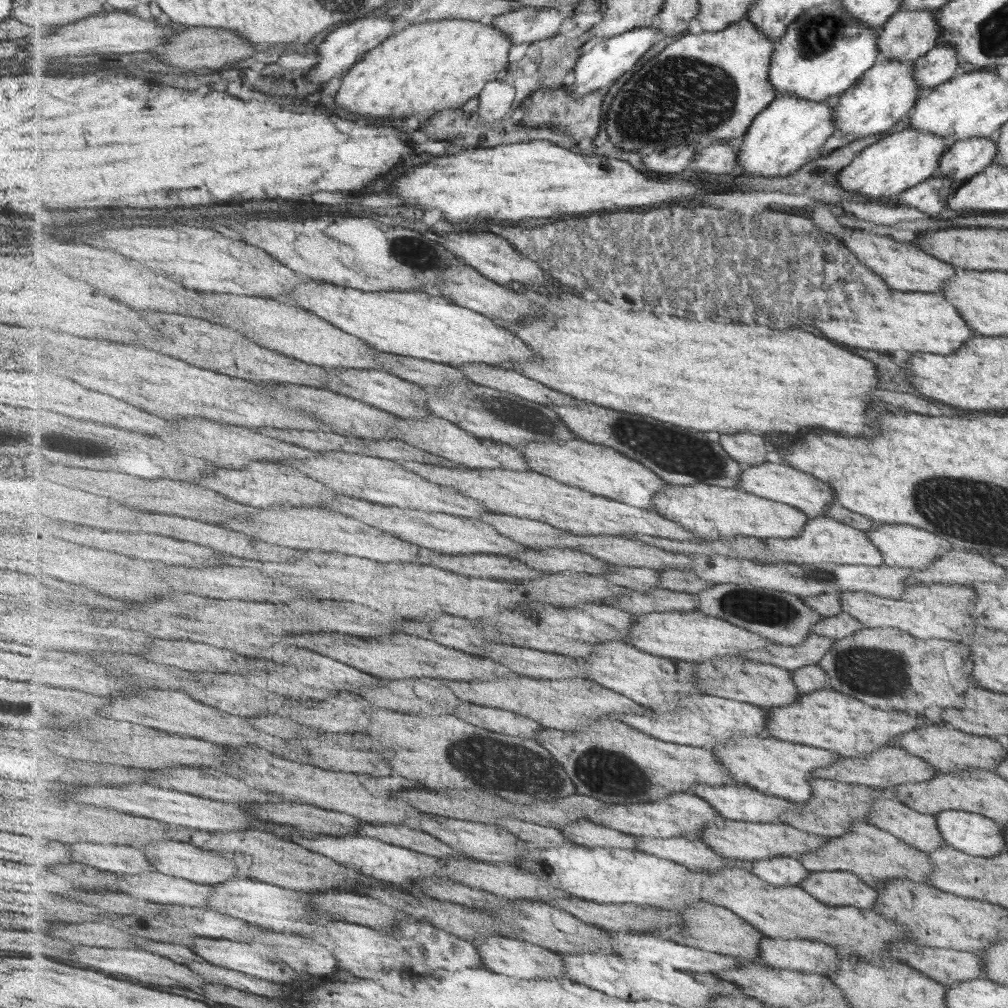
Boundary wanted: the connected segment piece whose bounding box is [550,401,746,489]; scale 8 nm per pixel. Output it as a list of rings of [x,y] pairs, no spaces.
[[[581,401],[576,406],[552,405],[561,420],[573,434],[591,443],[609,446],[625,454],[633,461],[641,462],[653,470],[661,480],[671,485],[695,485],[702,483],[722,488],[738,488],[746,466],[733,460],[721,446],[721,442],[709,440],[699,430],[686,429],[669,422],[659,422],[655,418],[645,418],[639,414],[625,414],[609,408],[601,408],[595,403]]]

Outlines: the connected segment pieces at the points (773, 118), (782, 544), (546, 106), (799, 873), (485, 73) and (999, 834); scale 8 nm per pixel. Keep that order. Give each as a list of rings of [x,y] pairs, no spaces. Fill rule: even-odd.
[[[787,94],[786,96],[777,98],[753,121],[748,132],[739,141],[739,162],[744,167],[742,173],[752,174],[753,176],[791,176],[802,166],[813,162],[813,160],[817,160],[820,157],[822,146],[825,146],[825,142],[835,134],[835,109],[836,100],[817,102],[817,100],[801,98],[800,96],[796,96],[796,94]]]
[[[827,516],[809,520],[805,531],[797,538],[767,538],[763,539],[763,542],[766,544],[768,554],[774,554],[780,562],[790,562],[799,566],[814,566],[829,562],[843,565],[879,566],[884,562],[877,545],[874,545],[865,531],[857,530],[849,524],[843,524]]]
[[[565,88],[564,90],[539,90],[531,96],[531,102],[525,100],[525,106],[529,110],[531,118],[523,118],[523,122],[527,126],[543,126],[543,128],[558,128],[558,130],[566,130],[575,140],[583,140],[583,138],[593,139],[599,134],[601,128],[601,120],[603,120],[603,96],[607,94],[606,90],[596,90],[591,94],[586,94],[581,98],[577,98],[576,94],[572,94],[572,90]]]
[[[787,856],[753,860],[751,872],[777,886],[800,886],[811,873],[799,859]]]
[[[449,18],[445,20],[433,20],[429,22],[419,22],[409,26],[403,26],[393,34],[387,41],[383,41],[383,44],[377,46],[373,50],[370,50],[361,62],[358,62],[355,67],[344,74],[341,77],[342,84],[335,94],[337,98],[337,104],[339,108],[343,110],[351,110],[353,114],[363,114],[363,116],[397,116],[397,118],[403,118],[403,116],[413,116],[413,114],[421,114],[421,112],[443,112],[443,110],[449,110],[449,108],[461,108],[465,106],[472,98],[475,98],[481,94],[481,90],[485,88],[485,85],[491,80],[498,80],[502,78],[509,70],[511,65],[510,52],[514,45],[513,39],[509,39],[509,35],[501,33],[498,28],[493,24],[482,24],[479,21],[473,20],[461,20],[460,18]]]
[[[951,809],[934,818],[948,847],[980,857],[1006,851],[1003,825],[985,815]]]

